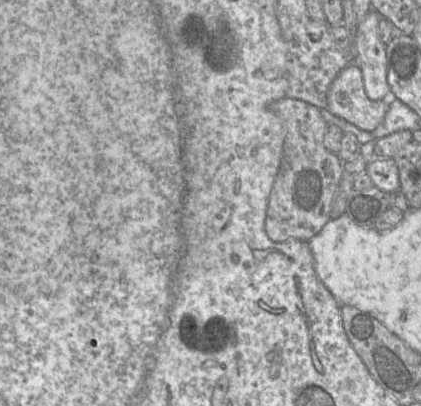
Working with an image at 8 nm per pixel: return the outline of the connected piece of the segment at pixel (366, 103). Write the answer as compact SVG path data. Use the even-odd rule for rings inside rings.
M356 63L339 72L328 92L328 111L364 131L373 132L383 122L388 107L388 100L368 98Z

